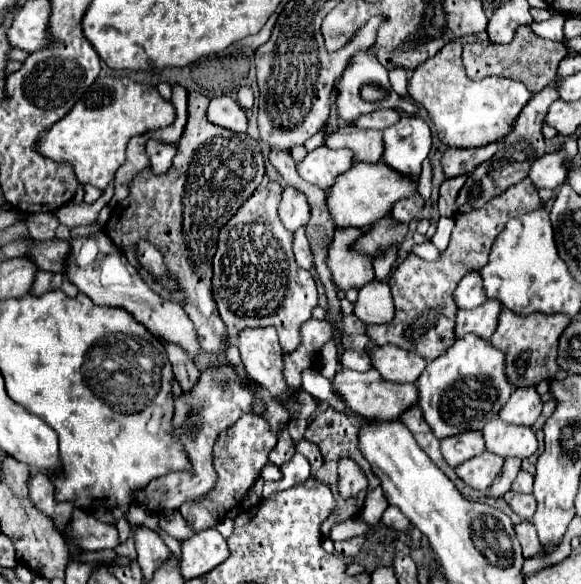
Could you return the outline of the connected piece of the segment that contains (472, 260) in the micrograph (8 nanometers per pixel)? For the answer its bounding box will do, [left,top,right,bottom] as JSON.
[366,178,546,360]

